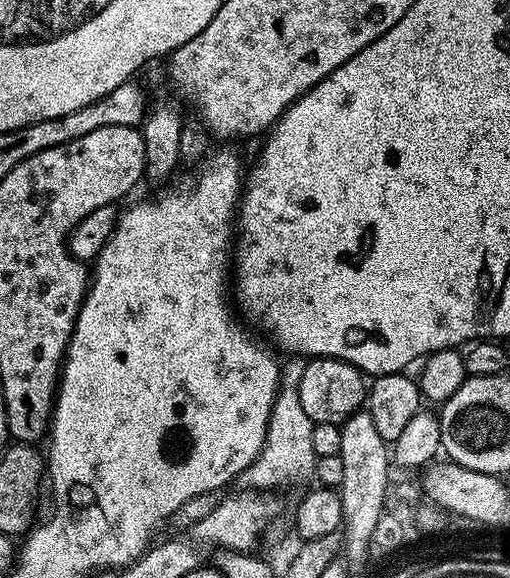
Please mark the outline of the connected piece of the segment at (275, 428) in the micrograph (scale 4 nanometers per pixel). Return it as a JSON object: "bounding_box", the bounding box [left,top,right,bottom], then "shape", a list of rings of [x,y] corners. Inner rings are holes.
{"bounding_box":[237,354,317,492],"shape":[[[290,354],[282,361],[280,384],[276,402],[272,406],[271,420],[268,422],[265,444],[259,456],[237,479],[242,489],[273,492],[289,485],[297,476],[311,478],[314,475],[317,457],[312,447],[312,433],[315,423],[304,411],[302,397],[299,396],[299,383],[303,380],[308,362],[303,354]]]}

